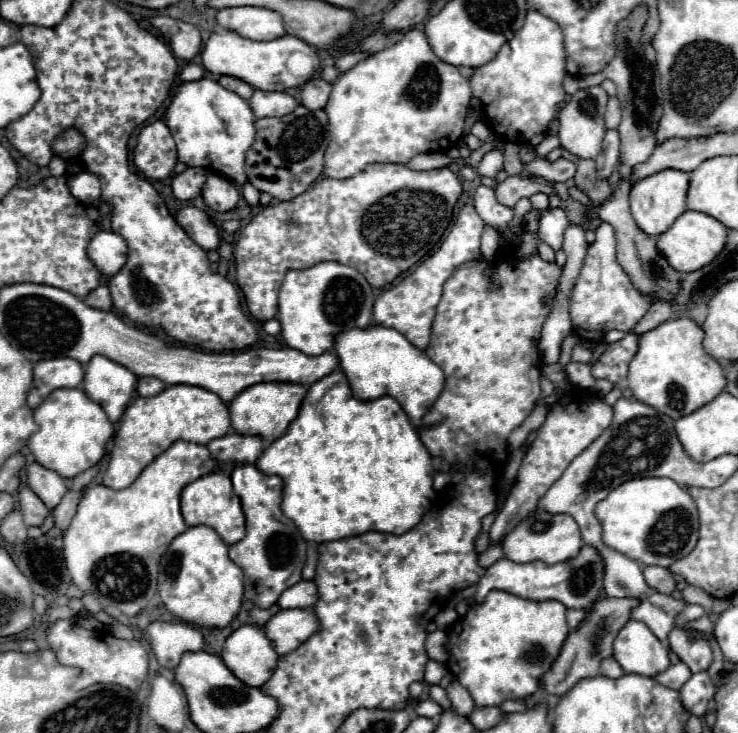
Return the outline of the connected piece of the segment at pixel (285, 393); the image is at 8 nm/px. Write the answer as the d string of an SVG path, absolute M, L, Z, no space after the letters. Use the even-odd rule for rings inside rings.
M262 382L242 390L230 404L232 428L242 436L264 436L264 442L278 440L288 430L288 424L296 420L300 404L306 396L306 386L290 382Z

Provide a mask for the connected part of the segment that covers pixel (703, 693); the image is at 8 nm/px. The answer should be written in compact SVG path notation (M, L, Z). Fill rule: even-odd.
M698 672L698 674L692 674L690 680L682 686L680 696L682 696L682 702L688 712L692 712L696 716L704 716L708 702L714 698L714 694L716 694L716 686L710 680L708 672Z

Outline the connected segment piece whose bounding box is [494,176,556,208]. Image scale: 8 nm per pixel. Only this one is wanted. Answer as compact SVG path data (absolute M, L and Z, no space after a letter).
M508 176L494 190L496 190L496 200L508 208L514 208L520 198L528 198L536 192L544 192L548 196L556 194L552 184L542 184L536 182L534 178L524 178L524 176Z

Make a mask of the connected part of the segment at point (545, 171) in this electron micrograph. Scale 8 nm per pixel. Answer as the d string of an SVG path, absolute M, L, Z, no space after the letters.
M536 158L534 162L524 164L524 168L534 176L546 178L548 182L566 182L566 180L574 178L574 174L576 174L576 166L564 158L560 158L556 162L546 162L546 160Z

